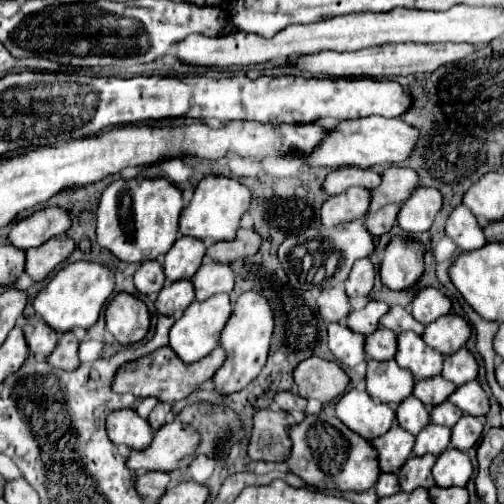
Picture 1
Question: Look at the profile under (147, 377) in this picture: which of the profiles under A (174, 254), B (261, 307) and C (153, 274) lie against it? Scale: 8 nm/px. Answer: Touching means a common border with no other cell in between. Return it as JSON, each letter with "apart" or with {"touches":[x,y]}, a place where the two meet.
{"A":"apart","B":{"touches":[222,363]},"C":"apart"}

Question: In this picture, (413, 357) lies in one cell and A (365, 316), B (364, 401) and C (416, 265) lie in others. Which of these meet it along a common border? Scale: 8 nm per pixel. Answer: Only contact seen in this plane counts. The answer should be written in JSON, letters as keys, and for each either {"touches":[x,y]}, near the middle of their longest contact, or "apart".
{"A":"apart","B":"apart","C":"apart"}

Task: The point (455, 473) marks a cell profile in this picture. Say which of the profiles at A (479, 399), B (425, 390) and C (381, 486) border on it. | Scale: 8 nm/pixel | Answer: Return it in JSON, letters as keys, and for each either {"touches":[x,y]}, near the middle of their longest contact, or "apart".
{"A":"apart","B":"apart","C":"apart"}

